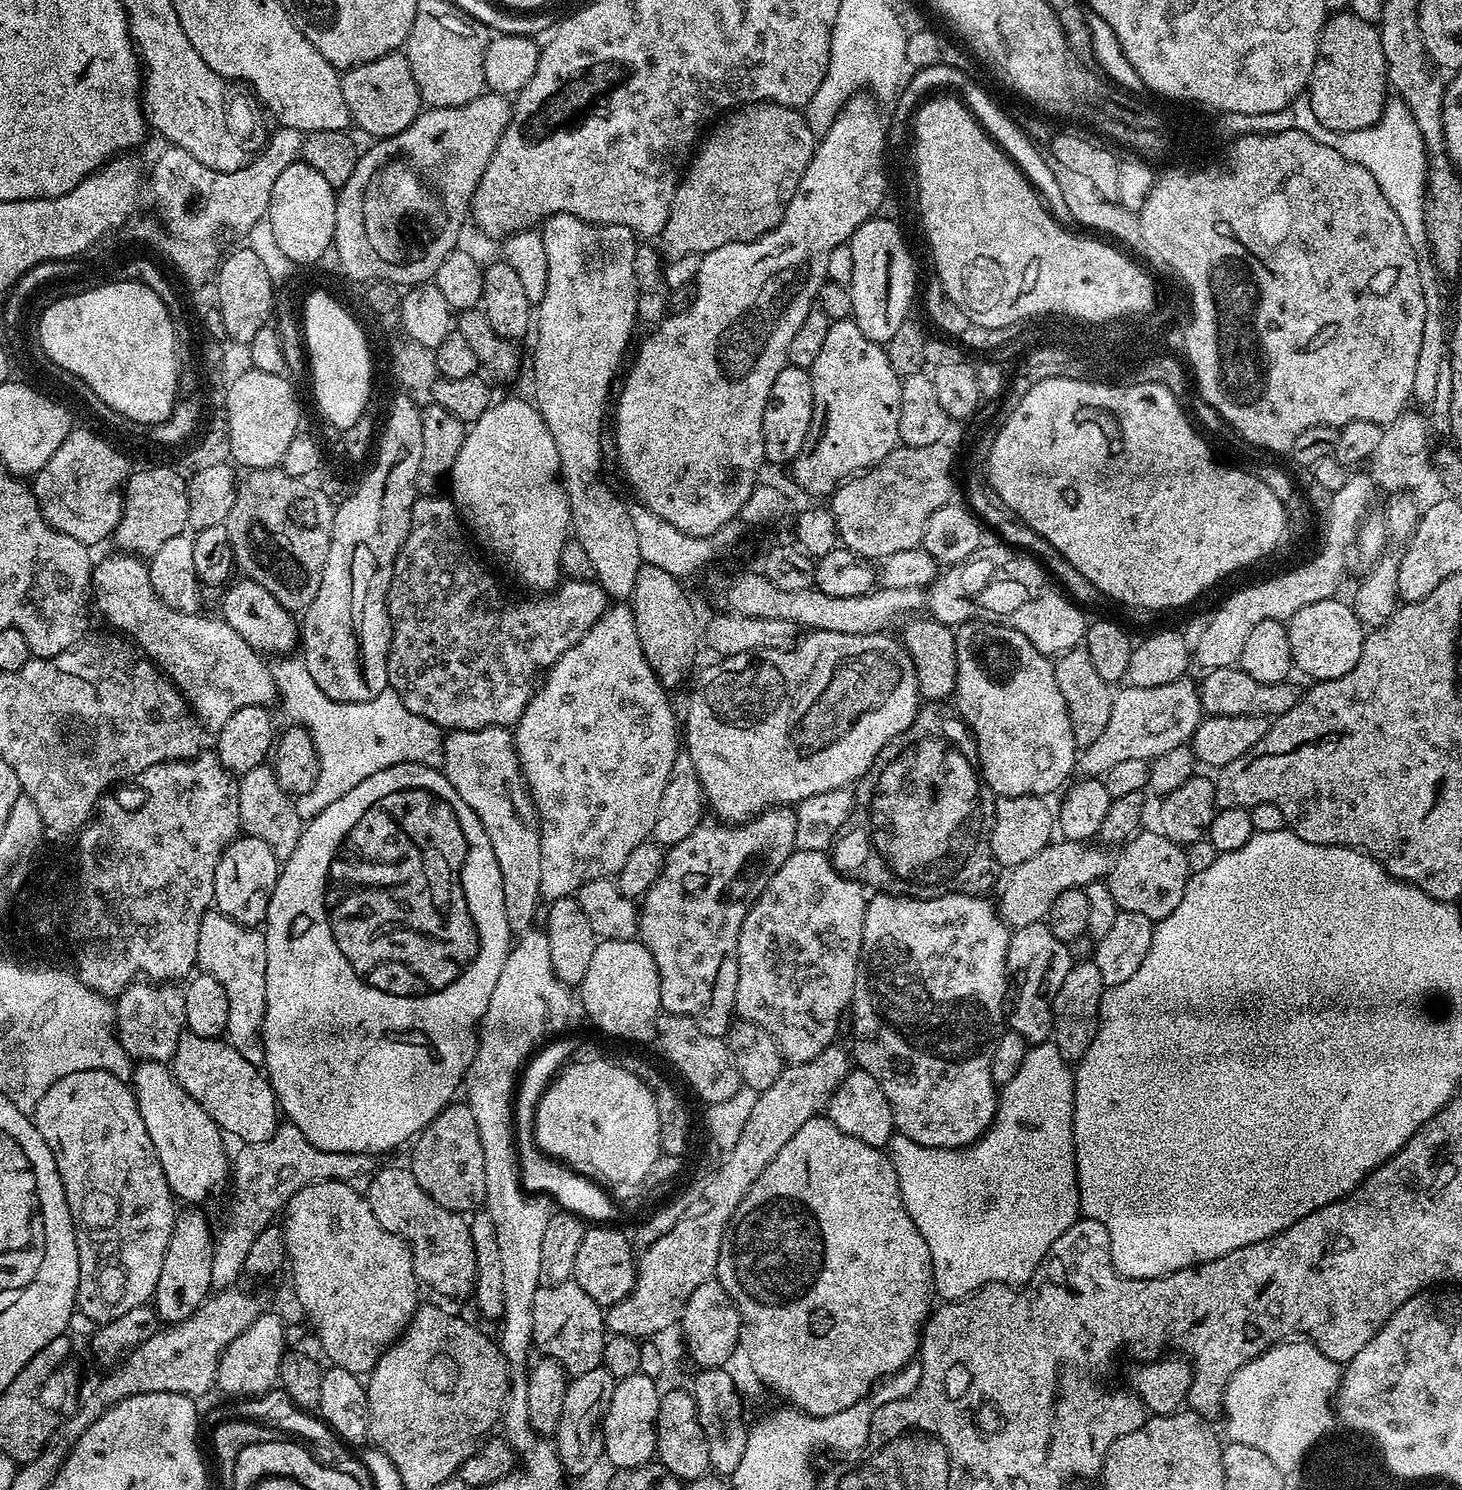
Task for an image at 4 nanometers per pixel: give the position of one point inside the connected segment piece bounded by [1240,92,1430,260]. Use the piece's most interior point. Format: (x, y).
(1392, 150)

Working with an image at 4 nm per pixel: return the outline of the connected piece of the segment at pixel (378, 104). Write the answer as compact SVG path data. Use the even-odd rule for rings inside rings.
M400 50L347 69L341 75L340 85L351 123L357 124L371 138L393 136L406 130L422 111L420 91L414 82L410 62Z

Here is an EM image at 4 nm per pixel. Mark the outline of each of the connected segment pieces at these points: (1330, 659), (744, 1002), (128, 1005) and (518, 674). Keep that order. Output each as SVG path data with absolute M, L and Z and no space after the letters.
M1340 598L1314 602L1310 606L1302 606L1298 614L1294 614L1286 622L1290 638L1290 654L1292 663L1301 668L1313 681L1342 678L1350 670L1354 670L1354 662L1362 654L1365 625L1354 614L1351 603L1340 601Z
M796 850L782 862L782 870L770 878L742 922L735 1015L762 1026L788 1064L816 1060L837 1039L839 1020L852 1003L867 905L863 886L856 878L837 872L825 853Z
M133 982L126 991L115 997L114 1007L116 1034L129 1056L140 1062L171 1061L176 1053L176 1044L188 1027L183 987L172 982Z
M424 494L421 495L414 502L412 507L412 513L410 514L410 530L406 534L406 538L402 542L402 546L398 550L396 555L396 561L393 564L392 577L390 578L390 586L388 587L388 619L392 621L392 641L388 647L388 683L387 687L393 688L398 694L398 698L402 698L402 706L406 706L406 710L410 710L410 714L418 714L418 718L426 718L431 724L436 724L441 730L478 730L479 728L495 728L497 726L515 726L519 722L522 714L526 710L528 705L528 700L534 694L534 683L532 684L532 679L536 676L536 671L541 668L541 670L547 670L551 668L554 662L558 662L558 658L562 658L562 654L566 654L566 650L570 650L570 646L574 646L579 640L585 636L585 634L590 630L590 626L602 618L602 614L608 611L610 607L610 601L608 595L602 590L602 586L597 584L595 580L570 580L565 579L563 582L557 583L555 587L551 590L537 595L535 598L537 600L511 600L506 593L500 589L500 584L487 572L486 569L480 565L480 560L475 556L474 553L468 549L469 537L466 535L465 525L462 523L461 517L458 515L458 509L451 499L445 498L443 500L440 494Z

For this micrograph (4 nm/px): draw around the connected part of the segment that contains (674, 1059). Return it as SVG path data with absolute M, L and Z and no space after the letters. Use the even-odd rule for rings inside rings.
M661 1015L656 1022L655 1039L660 1040L664 1056L680 1071L680 1076L696 1091L696 1096L704 1100L705 1105L714 1102L726 1102L730 1094L740 1089L740 1075L734 1066L732 1056L728 1053L727 1043L719 1036L706 1034L698 1022L688 1016Z

